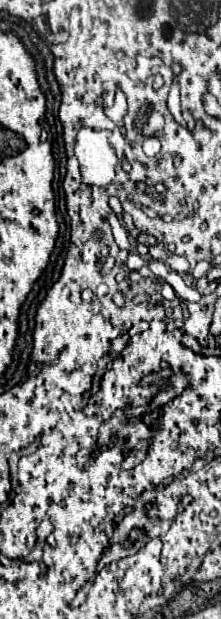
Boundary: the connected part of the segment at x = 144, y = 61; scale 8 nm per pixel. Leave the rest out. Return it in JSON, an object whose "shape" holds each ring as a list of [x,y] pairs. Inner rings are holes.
{"shape":[[[137,56],[137,66],[135,66],[135,70],[133,72],[137,72],[139,74],[139,80],[143,82],[149,82],[149,80],[153,80],[153,88],[155,90],[159,90],[163,84],[165,84],[165,78],[159,74],[159,72],[155,72],[157,70],[157,66],[161,66],[161,60],[159,58],[155,58],[155,56],[151,56],[151,58],[147,58],[147,56]]]}

